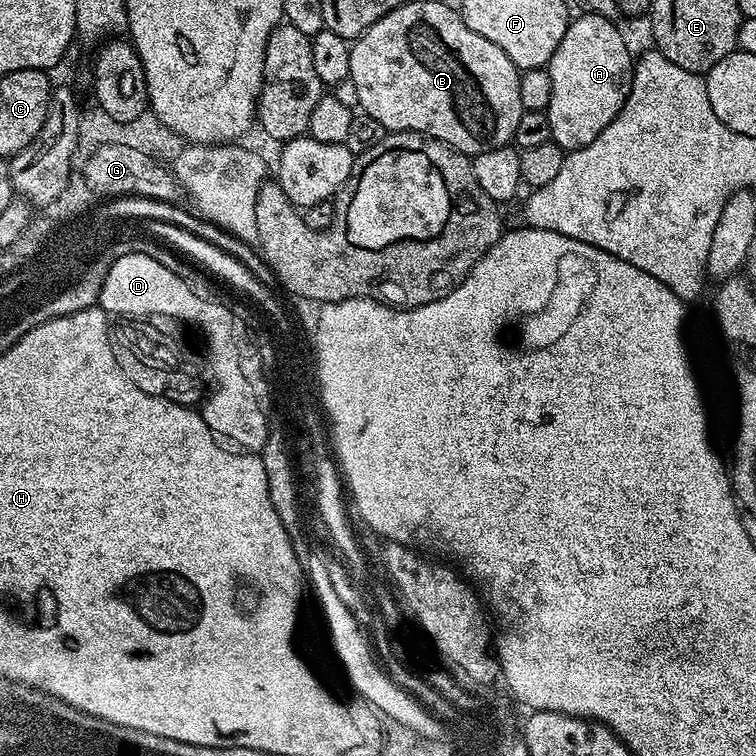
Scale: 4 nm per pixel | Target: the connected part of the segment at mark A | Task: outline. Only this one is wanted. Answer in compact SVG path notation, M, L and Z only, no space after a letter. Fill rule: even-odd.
M592 12L569 23L546 67L550 74L550 102L546 111L551 141L565 153L573 152L594 142L610 126L618 110L622 110L632 85L634 56L628 53L623 34L606 17Z

